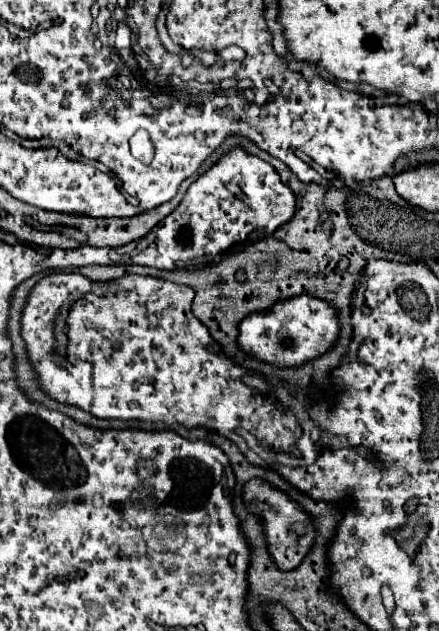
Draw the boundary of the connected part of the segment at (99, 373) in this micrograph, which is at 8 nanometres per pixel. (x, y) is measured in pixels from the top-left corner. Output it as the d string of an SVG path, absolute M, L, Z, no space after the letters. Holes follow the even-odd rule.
M52 273L42 277L26 297L21 319L21 334L40 389L44 389L50 399L76 405L98 419L138 419L150 423L176 421L186 429L204 427L212 431L242 427L258 439L260 447L272 447L274 451L300 457L296 443L302 437L302 429L296 417L282 411L274 399L260 399L258 391L242 381L242 367L222 353L208 329L192 315L194 296L195 290L189 286L142 275L124 275L110 283L94 283L80 273ZM84 289L90 291L80 293L70 301L64 327L68 335L68 349L60 357L54 345L50 345L54 341L52 329L59 309L72 293Z

